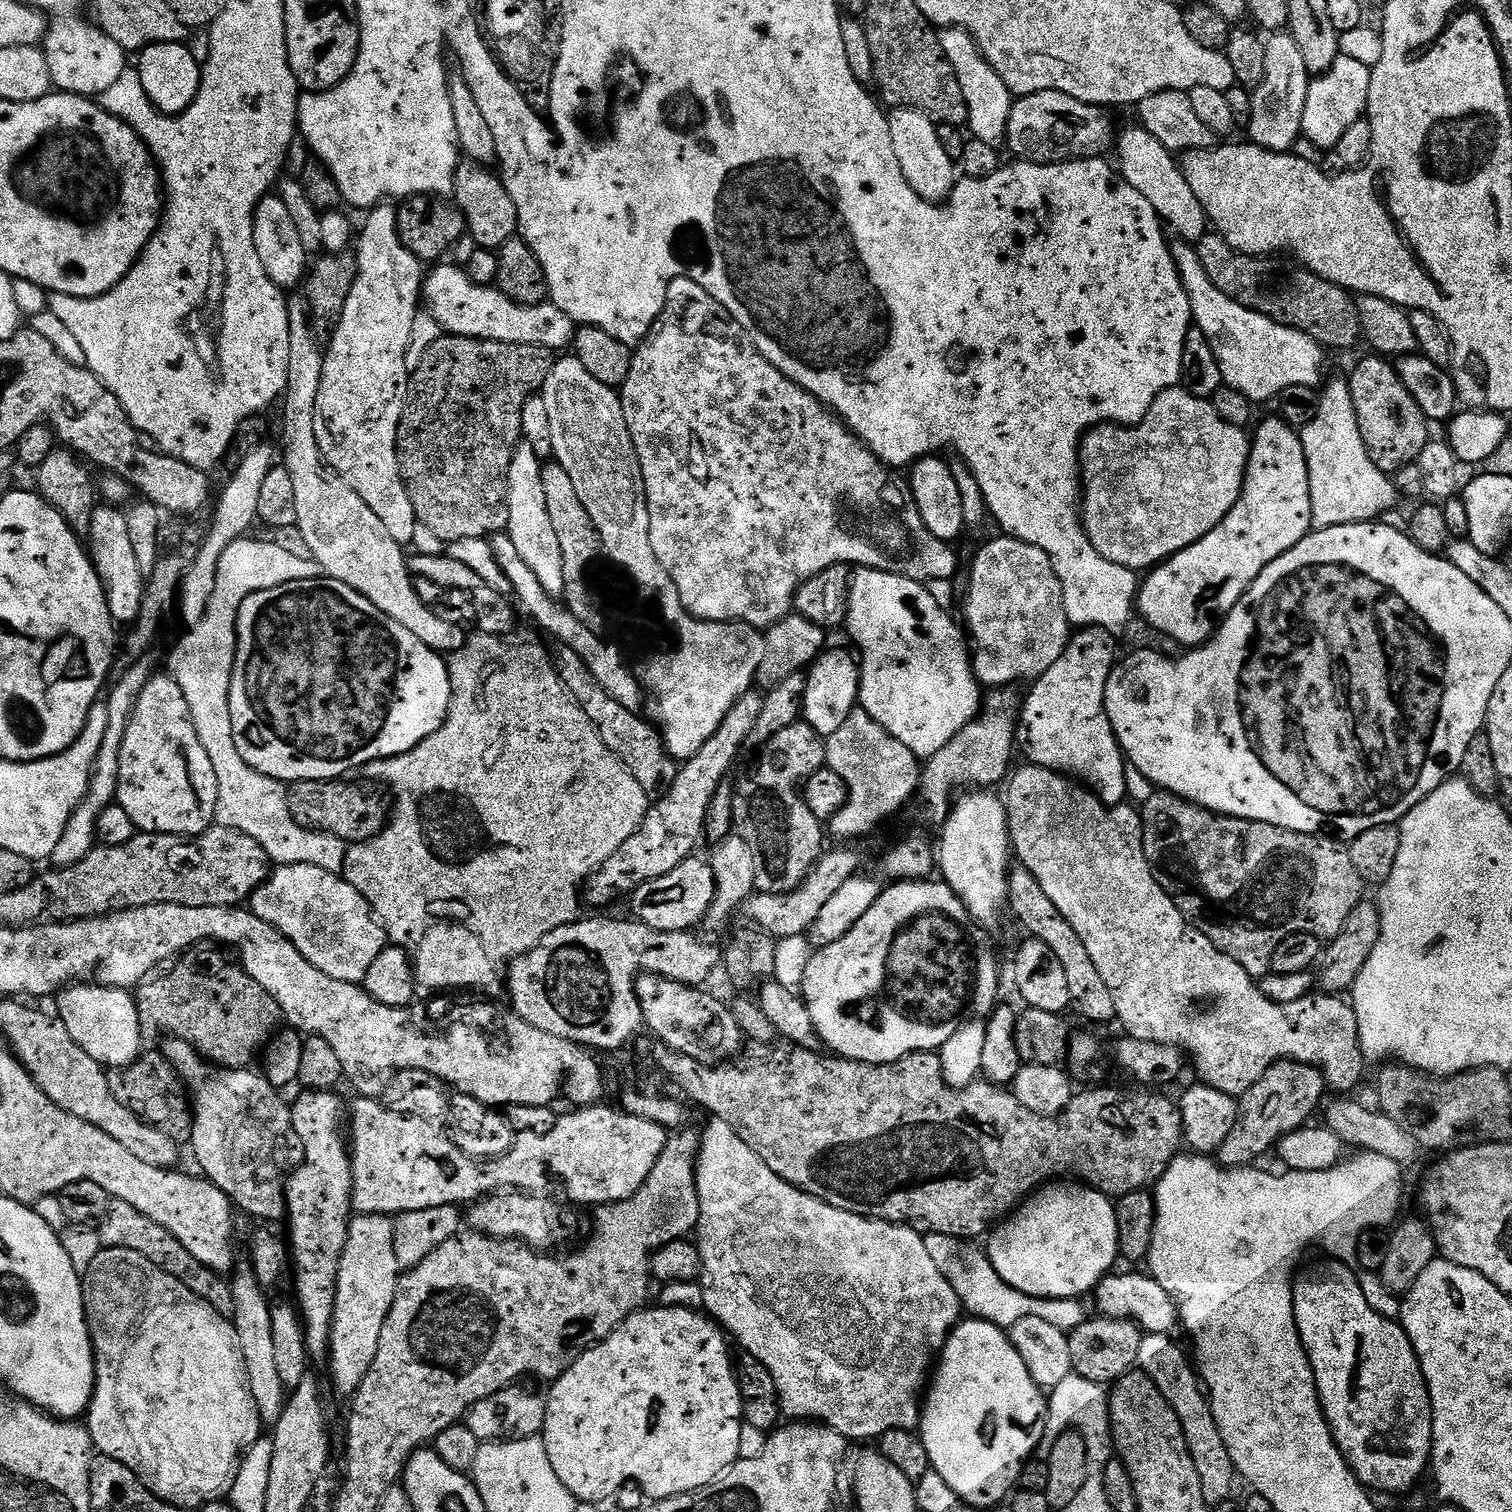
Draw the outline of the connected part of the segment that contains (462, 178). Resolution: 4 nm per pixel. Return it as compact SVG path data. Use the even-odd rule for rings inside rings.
M467 158L461 159L460 165L456 167L454 200L464 213L467 235L470 240L472 236L476 248L499 250L504 243L517 235L520 223L514 198L510 198L503 179L491 167L476 164Z

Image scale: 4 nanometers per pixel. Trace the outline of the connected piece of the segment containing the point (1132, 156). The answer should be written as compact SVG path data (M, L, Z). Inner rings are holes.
M1133 126L1124 133L1119 133L1114 144L1114 156L1120 159L1118 171L1124 180L1154 206L1157 216L1169 229L1177 232L1179 239L1184 242L1198 242L1203 236L1209 235L1210 225L1208 216L1202 210L1202 202L1198 202L1194 190L1190 190L1190 182L1186 182L1183 167L1177 157L1154 138L1154 134L1145 128Z

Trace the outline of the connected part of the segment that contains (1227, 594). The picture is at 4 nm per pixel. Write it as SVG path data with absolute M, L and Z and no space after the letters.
M1279 418L1273 420L1264 420L1260 425L1257 423L1256 436L1251 437L1250 447L1248 450L1248 469L1244 475L1244 489L1238 498L1238 502L1230 510L1230 514L1226 514L1226 518L1222 518L1222 522L1218 522L1218 526L1214 526L1214 530L1210 530L1210 534L1206 534L1198 542L1194 542L1186 550L1182 550L1178 554L1174 554L1170 559L1162 564L1157 564L1155 568L1147 573L1148 576L1143 577L1142 583L1138 588L1138 612L1144 615L1144 620L1156 632L1161 632L1164 636L1169 636L1176 644L1188 644L1184 646L1199 646L1208 643L1212 639L1218 625L1228 615L1228 611L1244 597L1244 591L1252 585L1258 578L1258 574L1262 574L1262 570L1266 566L1270 566L1270 562L1274 562L1274 558L1278 558L1282 554L1286 554L1286 550L1290 550L1298 542L1302 542L1309 532L1313 531L1311 516L1311 494L1310 480L1308 478L1306 456L1303 454L1303 444L1301 441L1301 433L1295 428L1291 428L1286 421Z

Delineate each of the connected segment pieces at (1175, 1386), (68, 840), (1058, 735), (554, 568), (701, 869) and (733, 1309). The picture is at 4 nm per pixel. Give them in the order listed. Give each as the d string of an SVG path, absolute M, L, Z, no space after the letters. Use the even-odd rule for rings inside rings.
M1149 1332L1141 1335L1136 1363L1139 1371L1152 1379L1154 1386L1170 1402L1174 1414L1178 1414L1178 1422L1184 1431L1186 1446L1190 1450L1190 1458L1194 1458L1194 1470L1198 1470L1198 1478L1202 1482L1204 1501L1209 1506L1225 1503L1232 1492L1232 1483L1237 1483L1238 1473L1226 1446L1222 1442L1222 1434L1214 1422L1212 1405L1209 1404L1205 1389L1198 1379L1197 1369L1193 1361L1175 1344L1172 1336L1163 1336Z
M151 659L139 660L137 664L131 665L127 669L128 673L117 682L111 685L106 696L108 706L108 717L106 718L106 734L102 738L102 746L96 755L96 764L92 768L92 778L88 783L88 790L82 802L74 810L70 822L66 822L66 830L62 830L62 838L58 838L58 846L54 846L54 854L50 860L55 867L68 868L72 864L77 864L86 854L90 854L92 849L97 847L96 823L102 814L102 810L110 807L116 798L118 790L118 762L120 761L120 751L122 742L126 738L126 726L132 717L134 706L138 702L141 690L146 686L146 682L154 675Z
M1104 628L1077 631L1062 658L1031 685L1032 693L1023 697L1018 725L1027 763L1082 782L1093 796L1109 806L1123 805L1128 796L1126 757L1104 713L1106 682L1118 663L1116 639Z
M521 442L516 446L516 453L510 462L510 474L508 475L508 509L510 518L506 533L514 542L519 557L534 570L538 582L542 582L542 590L557 598L564 596L564 575L562 574L562 546L558 543L558 533L554 531L554 525L550 522L550 510L546 508L546 490L542 490L542 458L533 450L527 442Z
M696 859L684 860L662 878L654 878L631 893L631 915L640 923L663 932L687 932L695 929L695 924L707 917L708 907L714 902L716 893L716 879L711 863L707 859Z
M715 1118L709 1119L709 1121L709 1124L706 1125L705 1128L702 1128L700 1132L700 1154L696 1157L696 1189L698 1190L700 1217L696 1223L694 1233L695 1243L700 1250L700 1275L698 1277L698 1285L700 1284L700 1292L704 1295L705 1306L703 1305L703 1307L706 1309L707 1315L715 1320L733 1341L736 1339L737 1342L741 1344L739 1347L743 1349L743 1351L749 1352L754 1358L758 1358L758 1362L762 1362L762 1366L766 1366L766 1370L770 1370L770 1378L774 1378L774 1386L778 1386L780 1411L785 1417L791 1418L796 1422L819 1422L827 1424L828 1427L834 1429L838 1434L842 1434L845 1440L849 1442L855 1442L855 1440L875 1441L882 1433L891 1428L915 1429L920 1423L922 1393L925 1391L926 1381L933 1371L934 1361L939 1357L940 1353L943 1352L944 1343L948 1340L948 1336L952 1333L953 1328L955 1328L962 1319L962 1305L958 1294L950 1281L944 1277L942 1270L938 1270L934 1258L930 1258L930 1250L926 1250L924 1236L912 1228L907 1228L905 1224L891 1224L885 1220L870 1220L867 1216L850 1214L846 1210L838 1210L834 1206L830 1206L825 1200L819 1200L810 1194L806 1194L800 1188L795 1188L790 1182L778 1178L778 1174L774 1174L774 1170L770 1170L770 1166L766 1166L766 1162L762 1162L762 1158L758 1158L758 1154L754 1154L754 1150L750 1150L750 1146L746 1146L746 1142L742 1142L742 1138L738 1138L738 1134L730 1125Z

